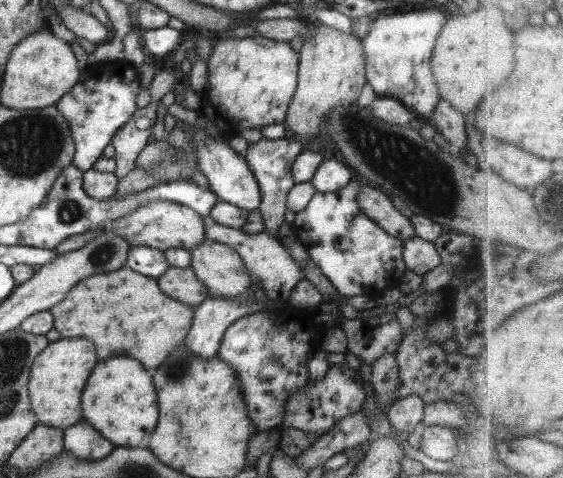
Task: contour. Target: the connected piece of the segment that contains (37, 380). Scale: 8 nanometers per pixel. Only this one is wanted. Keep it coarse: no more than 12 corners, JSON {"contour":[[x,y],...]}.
{"contour":[[84,338],[50,342],[29,372],[39,424],[83,418],[81,394],[96,366]]}

